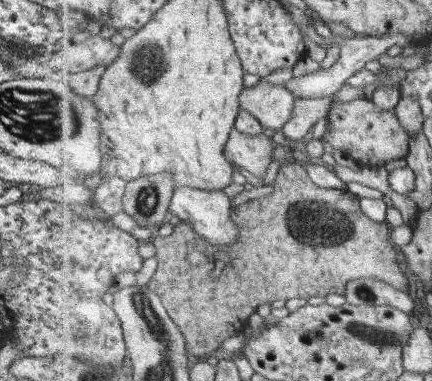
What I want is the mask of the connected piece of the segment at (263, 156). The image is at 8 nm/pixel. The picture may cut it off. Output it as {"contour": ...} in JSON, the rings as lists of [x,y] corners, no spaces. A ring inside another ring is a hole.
{"contour":[[[234,126],[225,154],[236,169],[244,169],[256,177],[268,180],[274,149],[273,141],[266,134],[248,136]]]}

